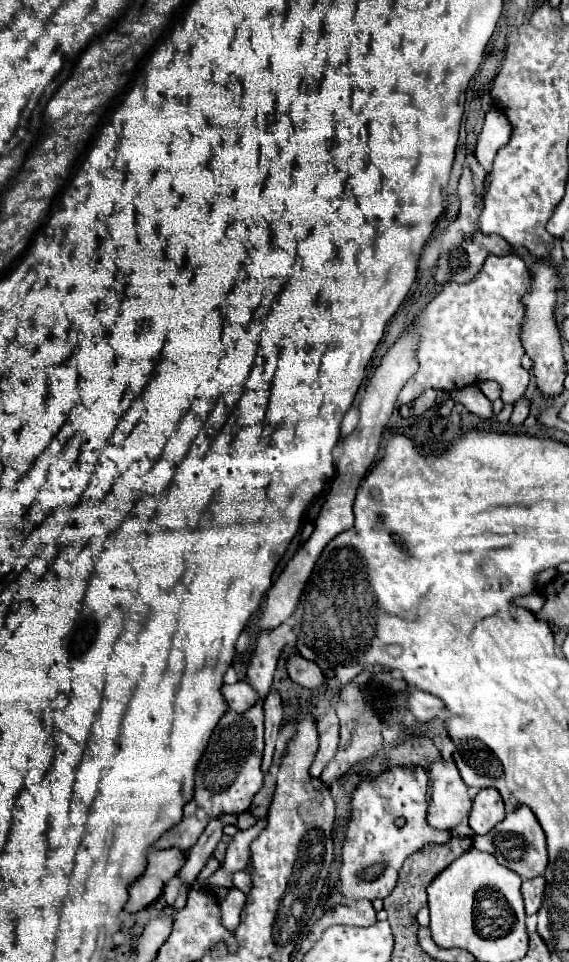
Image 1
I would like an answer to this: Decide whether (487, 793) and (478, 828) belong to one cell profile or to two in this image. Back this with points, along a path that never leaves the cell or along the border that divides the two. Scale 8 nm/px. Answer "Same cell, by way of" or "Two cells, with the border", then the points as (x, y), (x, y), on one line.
Same cell, by way of (478, 808)

